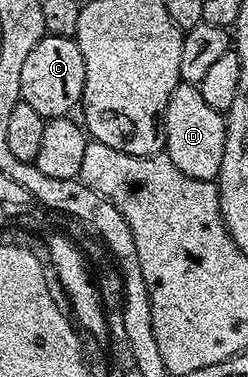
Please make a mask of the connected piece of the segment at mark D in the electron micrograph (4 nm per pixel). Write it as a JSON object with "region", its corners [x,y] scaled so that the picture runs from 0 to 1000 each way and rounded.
{"region":[[[722,220],[685,249],[685,271],[653,310],[661,403],[766,472],[867,480],[895,451],[895,408],[911,398],[919,334],[907,310],[815,260],[786,223]]]}

